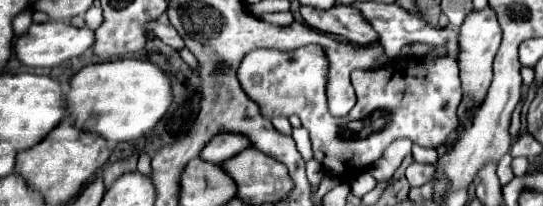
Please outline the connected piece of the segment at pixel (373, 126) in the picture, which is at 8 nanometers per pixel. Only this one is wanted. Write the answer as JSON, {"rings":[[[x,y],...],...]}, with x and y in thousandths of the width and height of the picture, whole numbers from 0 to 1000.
{"rings":[[[576,218],[530,252],[488,233],[470,238],[448,277],[436,335],[436,383],[448,442],[470,500],[477,500],[477,529],[492,578],[532,568],[532,558],[547,558],[554,578],[558,617],[573,655],[580,772],[602,830],[610,830],[610,850],[621,850],[621,859],[657,850],[661,830],[639,830],[639,811],[661,820],[661,811],[683,801],[705,752],[713,704],[735,665],[757,665],[764,704],[794,714],[794,723],[808,723],[808,714],[820,714],[820,694],[827,694],[827,665],[834,655],[845,597],[838,529],[853,461],[845,325],[838,286],[831,286],[827,267],[808,267],[805,286],[750,277],[742,296],[709,306],[705,325],[687,345],[650,345],[646,393],[657,451],[657,500],[635,568],[613,568],[602,529],[600,408],[606,306],[595,252],[591,228]]]}

